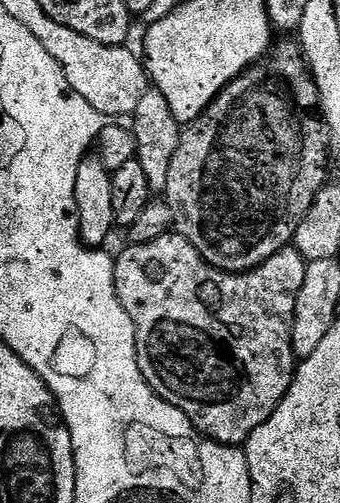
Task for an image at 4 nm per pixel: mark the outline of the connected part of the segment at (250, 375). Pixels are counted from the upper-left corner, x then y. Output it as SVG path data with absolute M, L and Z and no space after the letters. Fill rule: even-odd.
M176 233L155 237L155 241L134 243L126 248L121 256L119 254L116 256L113 264L115 293L135 325L139 369L147 385L151 385L151 389L163 401L175 405L175 409L182 411L206 439L213 439L216 443L243 445L251 437L251 433L255 433L255 429L259 429L259 425L263 425L263 421L267 421L271 413L275 413L275 409L289 392L289 386L292 385L293 377L297 373L299 357L293 352L293 322L299 289L303 289L307 266L305 259L297 252L296 247L290 245L284 247L279 253L275 253L275 257L271 257L265 263L260 263L254 271L220 271L202 257L199 249L191 245L191 241L187 241L182 235Z

